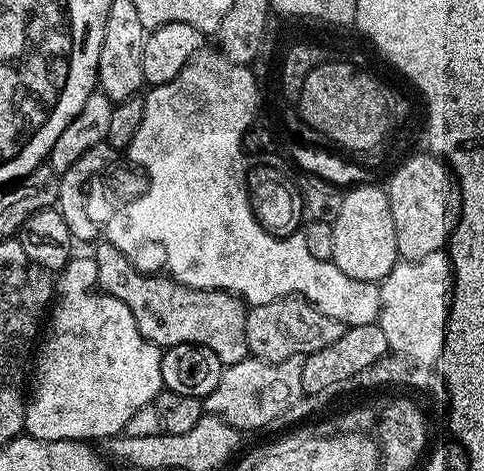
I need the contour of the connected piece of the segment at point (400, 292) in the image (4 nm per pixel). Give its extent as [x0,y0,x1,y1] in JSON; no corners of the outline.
[378,251,454,367]

